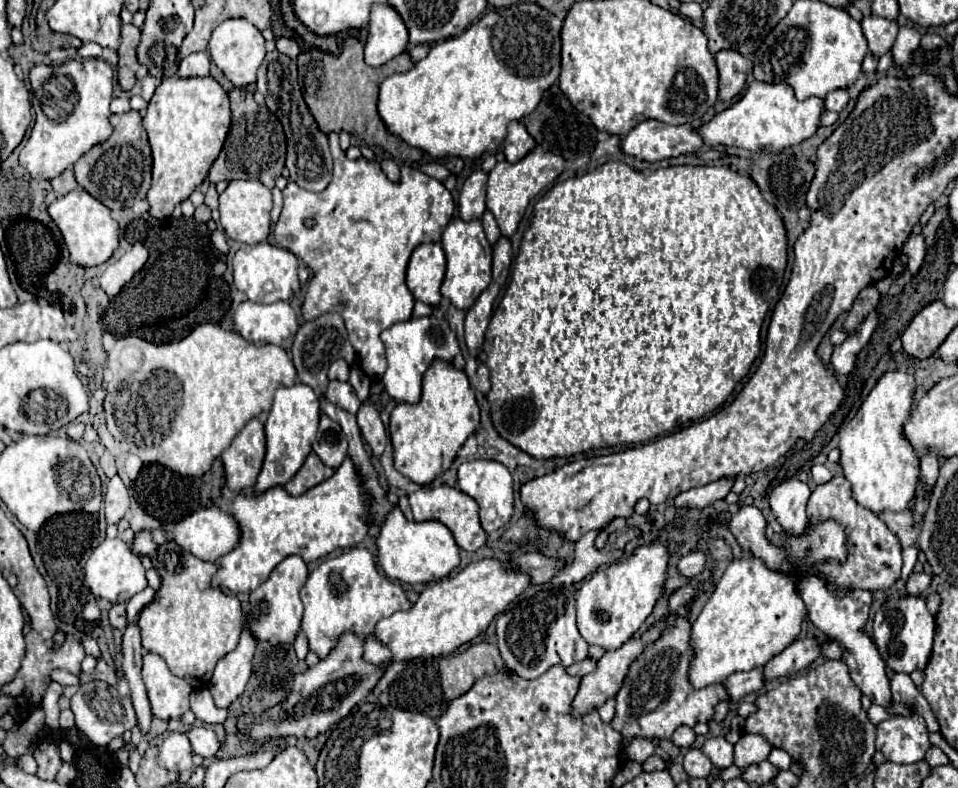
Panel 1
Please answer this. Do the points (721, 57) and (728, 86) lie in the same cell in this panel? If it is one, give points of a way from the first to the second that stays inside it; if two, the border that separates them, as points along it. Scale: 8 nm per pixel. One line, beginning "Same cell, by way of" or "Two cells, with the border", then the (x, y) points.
Same cell, by way of (726, 72)

